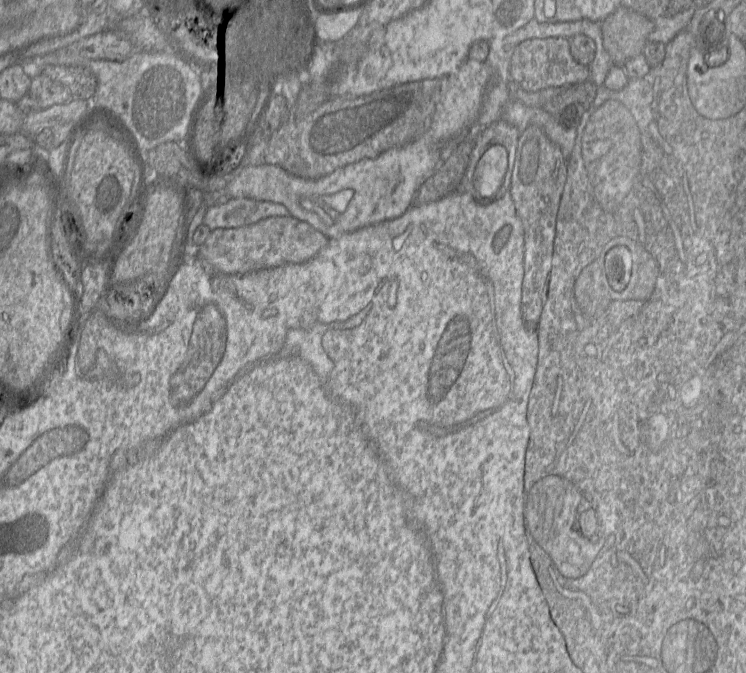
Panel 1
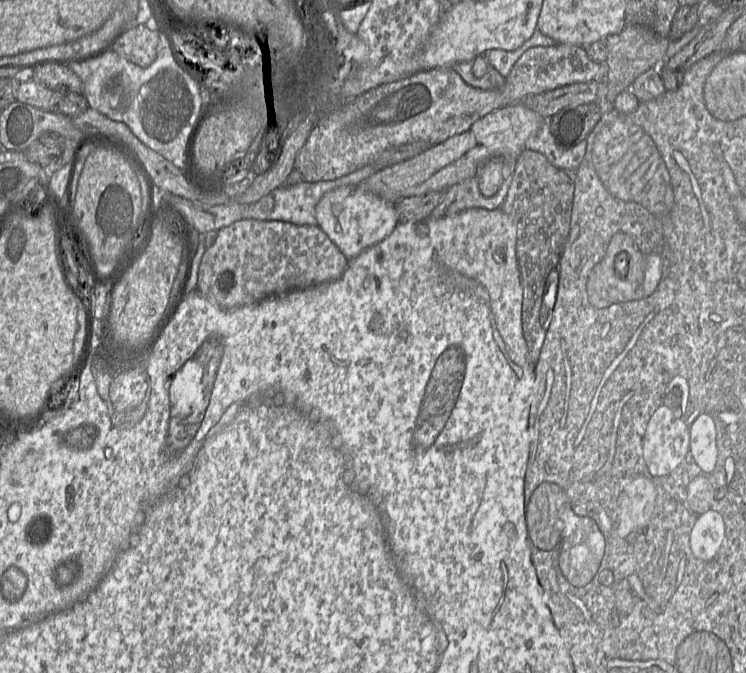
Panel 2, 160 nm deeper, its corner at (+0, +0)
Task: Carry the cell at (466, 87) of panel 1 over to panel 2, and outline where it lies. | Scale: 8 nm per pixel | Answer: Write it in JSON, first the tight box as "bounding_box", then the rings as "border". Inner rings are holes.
{"bounding_box":[316,186,399,259],"border":[[[360,186],[338,187],[326,193],[316,205],[317,226],[327,234],[347,259],[354,259],[393,232],[399,223],[395,204]]]}

